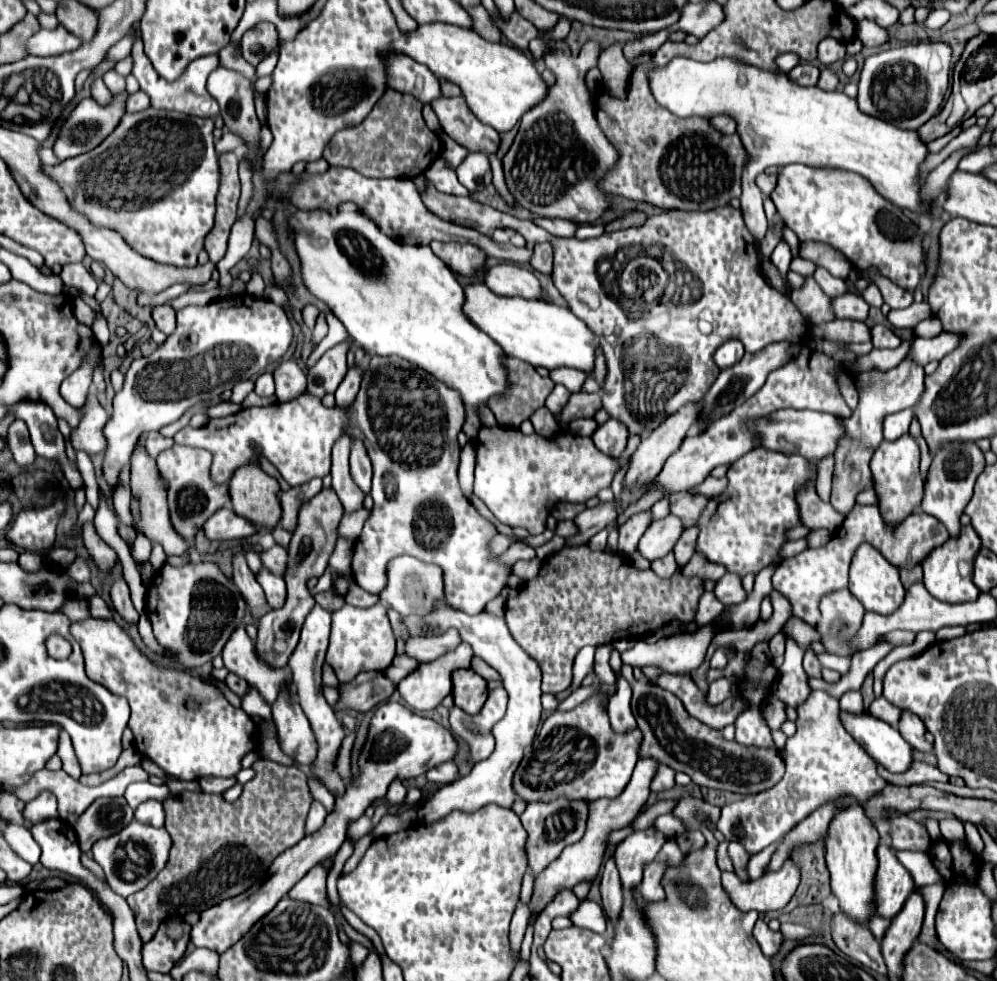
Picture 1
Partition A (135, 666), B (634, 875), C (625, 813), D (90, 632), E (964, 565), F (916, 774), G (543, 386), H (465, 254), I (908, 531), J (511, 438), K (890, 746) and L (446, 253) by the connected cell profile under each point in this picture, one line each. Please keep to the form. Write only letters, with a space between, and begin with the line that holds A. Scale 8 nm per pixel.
A D
B
C
E
F
G
H L
I
J
K

